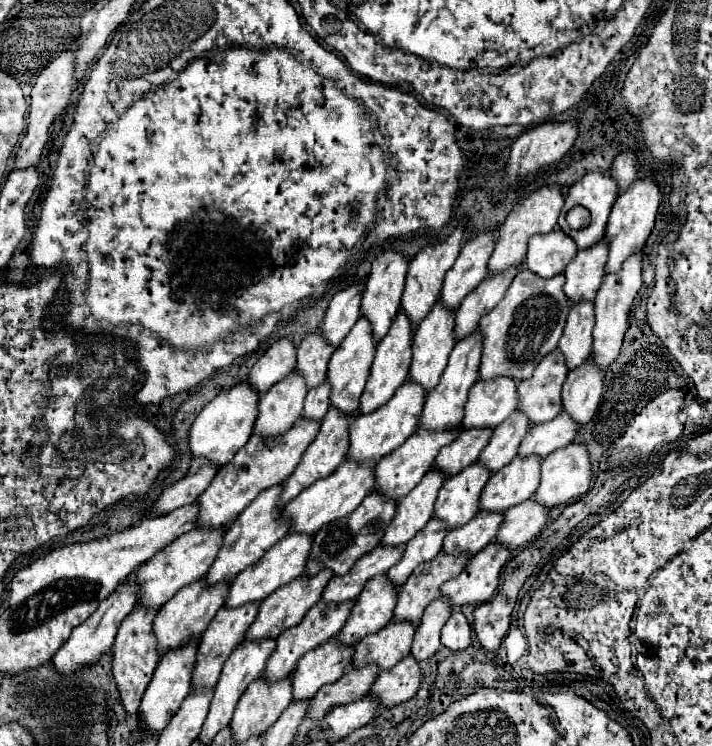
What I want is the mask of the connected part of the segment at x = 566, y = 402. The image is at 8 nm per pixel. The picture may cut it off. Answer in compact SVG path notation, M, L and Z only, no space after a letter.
M587 359L581 367L569 371L563 385L563 411L581 427L587 425L601 401L603 391L603 371Z

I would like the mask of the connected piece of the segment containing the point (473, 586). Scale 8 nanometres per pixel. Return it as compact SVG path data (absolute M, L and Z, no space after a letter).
M489 543L469 565L441 587L441 597L447 599L455 609L463 605L479 605L493 597L499 585L501 567L507 563L511 553L501 545Z

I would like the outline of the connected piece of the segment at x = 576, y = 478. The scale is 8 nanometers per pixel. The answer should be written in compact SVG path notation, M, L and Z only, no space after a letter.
M567 445L555 453L551 453L547 459L541 463L541 483L539 489L535 491L535 501L541 503L547 509L555 509L565 503L577 501L583 493L587 493L591 487L591 461L585 445Z

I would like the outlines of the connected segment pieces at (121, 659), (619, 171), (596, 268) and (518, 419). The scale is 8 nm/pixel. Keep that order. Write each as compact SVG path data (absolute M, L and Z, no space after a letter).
M135 607L121 623L115 643L113 643L113 677L127 713L135 715L139 701L153 677L153 671L159 663L159 653L155 649L155 637L151 633L151 623L157 611L149 611L143 607Z
M619 153L619 155L615 157L615 161L613 161L611 169L609 169L609 175L611 175L611 179L617 181L619 193L623 193L623 191L635 181L637 169L639 169L639 165L637 165L637 161L635 161L633 155L629 155L629 153Z
M599 241L593 247L579 251L565 271L565 295L571 305L579 301L593 301L603 281L603 269L607 263L607 243Z
M515 411L507 421L503 421L499 427L493 429L493 435L487 443L487 447L481 451L477 463L485 465L487 471L497 473L505 465L511 463L511 459L517 455L517 447L523 441L525 433L529 429L529 419Z

